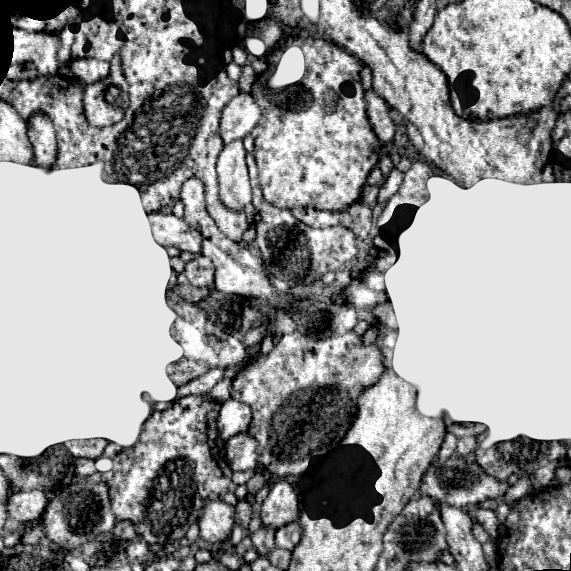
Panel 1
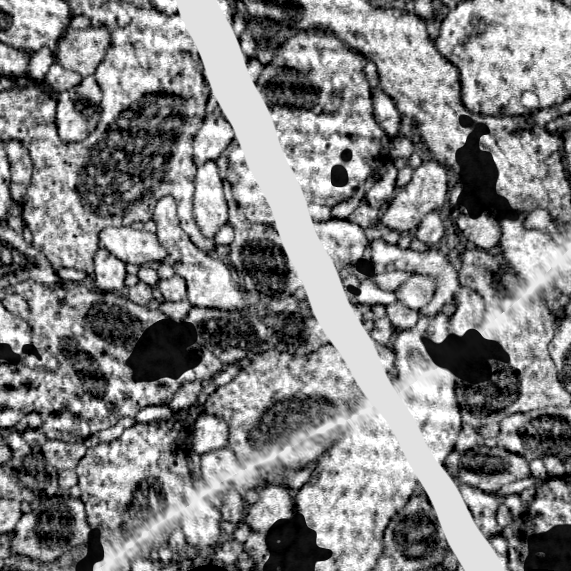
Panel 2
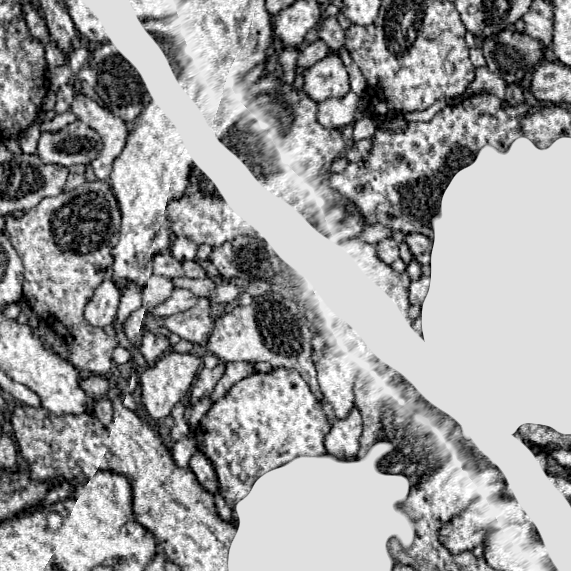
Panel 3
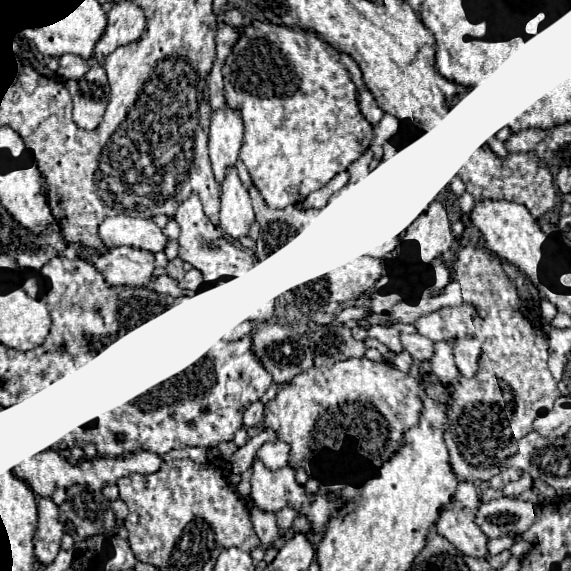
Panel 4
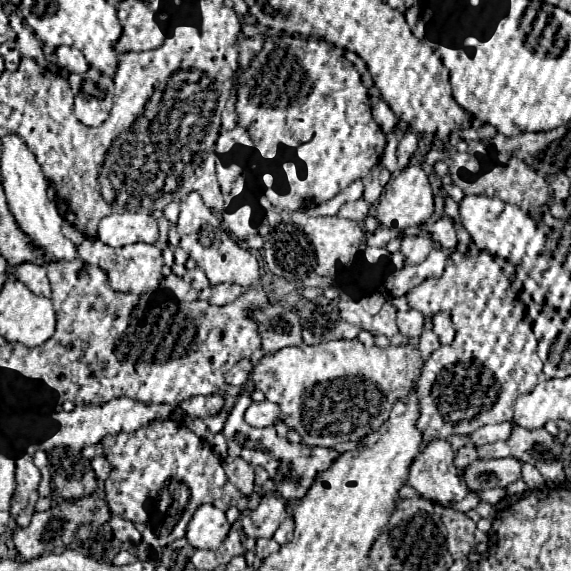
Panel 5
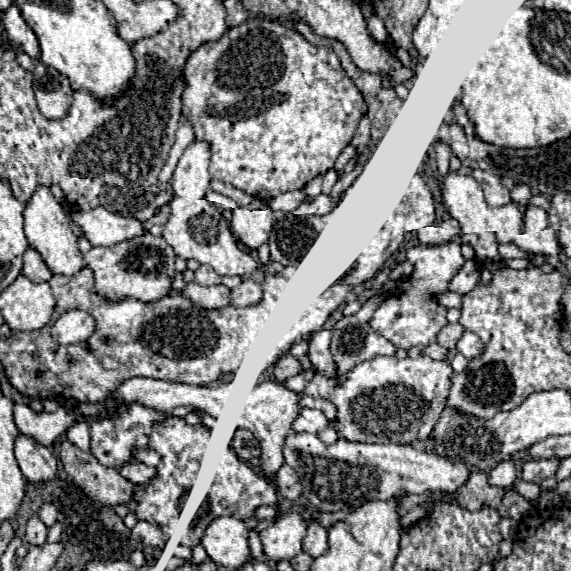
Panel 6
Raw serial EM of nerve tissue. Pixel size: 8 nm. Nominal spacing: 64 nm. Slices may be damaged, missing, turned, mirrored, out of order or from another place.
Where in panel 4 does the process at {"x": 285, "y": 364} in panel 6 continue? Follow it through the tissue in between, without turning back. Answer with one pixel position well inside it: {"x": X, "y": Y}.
{"x": 252, "y": 417}

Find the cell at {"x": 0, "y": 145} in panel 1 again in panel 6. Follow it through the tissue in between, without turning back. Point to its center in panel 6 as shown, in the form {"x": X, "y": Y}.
{"x": 47, "y": 227}

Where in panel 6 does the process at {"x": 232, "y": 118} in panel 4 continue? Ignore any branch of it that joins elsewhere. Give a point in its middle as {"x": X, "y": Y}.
{"x": 191, "y": 180}

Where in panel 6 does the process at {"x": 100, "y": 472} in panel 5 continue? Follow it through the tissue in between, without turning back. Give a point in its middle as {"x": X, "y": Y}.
{"x": 138, "y": 472}

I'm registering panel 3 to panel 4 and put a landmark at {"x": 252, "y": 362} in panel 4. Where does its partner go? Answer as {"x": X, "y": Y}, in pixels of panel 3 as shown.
{"x": 350, "y": 203}

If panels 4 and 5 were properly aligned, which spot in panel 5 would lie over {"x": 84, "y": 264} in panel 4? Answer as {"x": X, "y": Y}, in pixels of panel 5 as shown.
{"x": 90, "y": 263}

